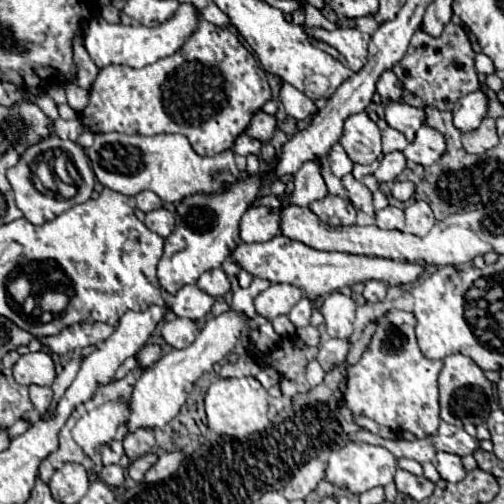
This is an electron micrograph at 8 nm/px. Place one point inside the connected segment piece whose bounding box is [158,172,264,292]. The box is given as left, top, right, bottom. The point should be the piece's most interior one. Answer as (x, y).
(205, 225)

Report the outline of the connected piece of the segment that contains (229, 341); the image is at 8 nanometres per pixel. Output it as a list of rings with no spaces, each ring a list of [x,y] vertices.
[[[232,308],[224,314],[220,314],[220,316],[208,318],[204,322],[202,330],[198,332],[196,340],[188,348],[170,350],[152,368],[144,370],[144,374],[138,378],[138,382],[134,386],[134,392],[132,392],[128,430],[134,432],[138,428],[156,428],[156,426],[162,428],[172,418],[176,418],[176,414],[180,412],[182,404],[188,398],[188,392],[192,392],[194,382],[204,372],[210,372],[216,362],[220,362],[222,358],[226,358],[232,352],[244,324],[246,324],[246,316],[232,310]]]

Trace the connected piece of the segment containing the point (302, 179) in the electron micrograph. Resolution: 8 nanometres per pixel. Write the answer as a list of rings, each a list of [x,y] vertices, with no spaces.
[[[306,162],[296,174],[294,174],[294,192],[284,194],[282,200],[286,204],[298,204],[298,206],[310,206],[316,200],[322,200],[328,194],[328,188],[322,178],[320,162]]]

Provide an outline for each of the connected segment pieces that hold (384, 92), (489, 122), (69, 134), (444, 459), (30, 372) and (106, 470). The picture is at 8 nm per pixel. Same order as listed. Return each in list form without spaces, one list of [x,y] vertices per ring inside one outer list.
[[[392,70],[382,72],[378,84],[376,84],[378,94],[382,96],[382,100],[400,100],[402,96],[402,82],[394,76]]]
[[[484,118],[480,128],[462,134],[462,146],[470,154],[482,154],[488,148],[494,148],[498,144],[498,134],[496,134],[496,124],[494,118]]]
[[[58,118],[58,120],[52,120],[50,130],[56,136],[60,136],[62,140],[74,140],[76,142],[76,138],[80,136],[80,132],[86,130],[86,128],[76,118],[74,120],[62,120],[62,118]]]
[[[438,452],[436,458],[434,458],[434,466],[436,466],[436,470],[440,472],[440,476],[446,482],[458,482],[458,480],[462,480],[466,476],[466,470],[462,466],[462,460],[456,454]]]
[[[28,352],[20,356],[20,360],[14,364],[14,378],[18,384],[30,386],[52,386],[56,372],[54,372],[54,360],[48,352]]]
[[[116,464],[104,466],[104,468],[100,470],[100,478],[102,478],[102,482],[106,482],[108,486],[120,486],[120,484],[124,482],[124,470],[122,470],[120,466],[116,466]]]

